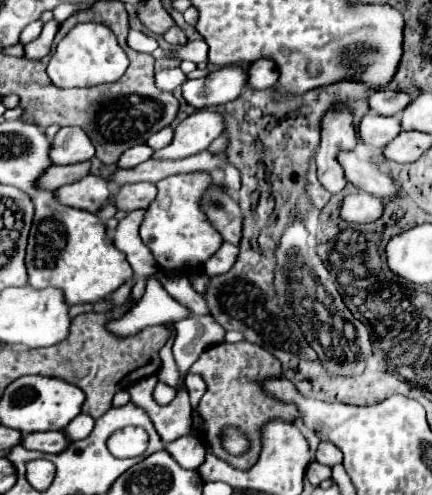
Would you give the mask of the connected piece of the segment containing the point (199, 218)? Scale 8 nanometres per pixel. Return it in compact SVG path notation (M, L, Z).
M179 173L179 175L169 175L157 183L157 199L145 209L145 217L139 229L139 235L143 243L151 249L157 267L163 273L187 273L191 267L203 267L209 257L215 255L215 251L221 247L223 237L221 233L213 227L213 223L207 219L207 215L201 211L201 197L205 195L207 189L211 187L221 187L225 189L223 183L215 181L209 173Z

